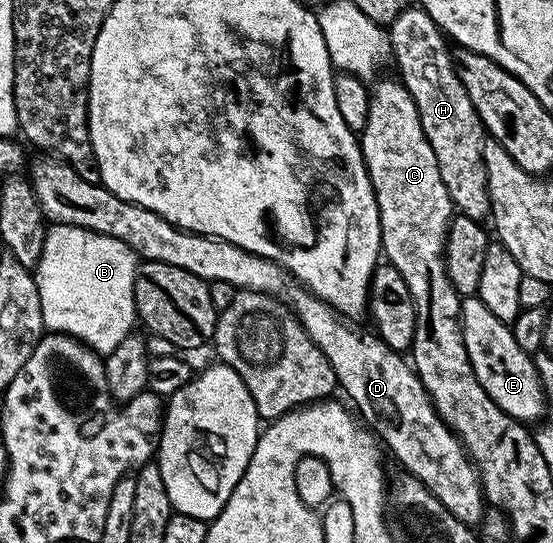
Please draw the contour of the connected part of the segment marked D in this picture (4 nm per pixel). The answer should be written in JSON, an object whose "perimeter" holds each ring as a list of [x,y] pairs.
{"perimeter":[[[51,155],[44,157],[47,158],[32,167],[29,180],[48,222],[76,225],[94,233],[109,235],[113,239],[121,239],[121,243],[128,245],[136,258],[143,261],[169,263],[197,275],[205,282],[229,283],[237,291],[251,289],[267,293],[288,306],[309,339],[313,339],[325,359],[329,359],[338,388],[344,389],[351,396],[350,404],[357,410],[358,416],[378,434],[389,453],[391,448],[392,455],[407,468],[404,470],[416,477],[434,497],[441,499],[445,511],[457,515],[461,523],[478,526],[485,508],[479,471],[468,457],[459,436],[435,410],[427,388],[404,354],[389,348],[374,332],[366,333],[358,329],[354,320],[344,317],[314,293],[308,292],[275,261],[247,252],[228,241],[179,229],[145,207],[117,199],[117,195],[113,195],[102,183],[94,185],[81,179],[74,164],[54,161]]]}

